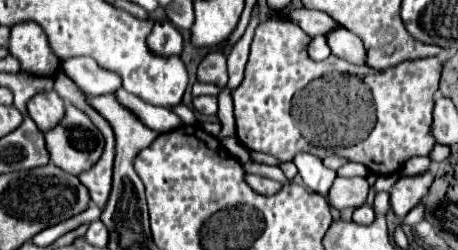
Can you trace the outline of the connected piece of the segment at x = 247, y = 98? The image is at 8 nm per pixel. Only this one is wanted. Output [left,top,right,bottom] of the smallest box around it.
[232,20,442,176]

